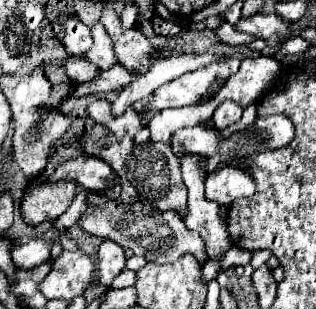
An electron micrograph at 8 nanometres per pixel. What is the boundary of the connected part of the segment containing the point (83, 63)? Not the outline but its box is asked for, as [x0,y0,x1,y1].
[65,56,101,84]

